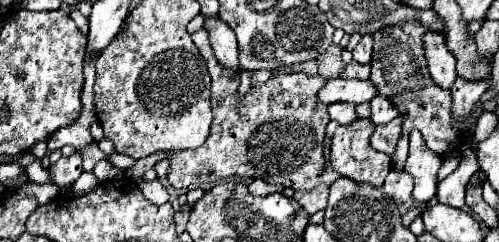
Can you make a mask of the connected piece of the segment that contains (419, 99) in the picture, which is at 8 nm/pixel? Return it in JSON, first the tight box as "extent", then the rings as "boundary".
{"extent":[369,23,465,171],"boundary":[[[405,23],[405,25],[387,27],[375,33],[373,39],[375,39],[375,47],[373,47],[373,61],[369,63],[371,65],[369,81],[377,85],[377,95],[387,97],[403,117],[403,131],[395,145],[395,151],[391,153],[393,169],[395,171],[403,169],[409,153],[409,133],[413,129],[421,133],[423,141],[433,153],[439,153],[441,157],[455,155],[463,145],[465,131],[461,129],[461,121],[455,119],[451,113],[451,105],[453,105],[451,91],[439,89],[439,85],[429,75],[423,47],[421,47],[421,25]]]}

